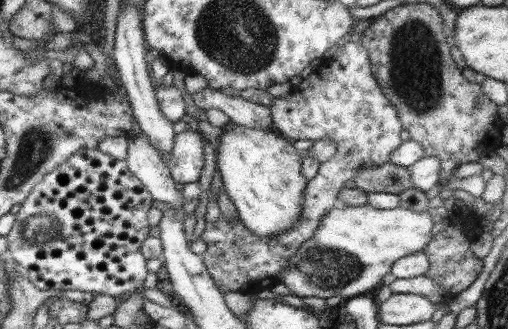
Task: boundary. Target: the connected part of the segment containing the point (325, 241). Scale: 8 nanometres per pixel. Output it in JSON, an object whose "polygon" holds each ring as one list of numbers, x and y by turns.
{"polygon":[[369,205,357,207,331,208,322,222,319,222,318,229,314,230,311,238,301,242,297,251,287,261,287,271,278,275,278,281,283,283,289,289,289,293,297,297,319,297,327,299,338,295,340,298,355,297,363,295,365,291,371,292,371,289,379,283,383,275,389,273,389,269,395,262,407,255,413,255,422,251,427,242,433,239,430,234,433,227,431,216,426,211,413,211,410,209,375,209]]}

